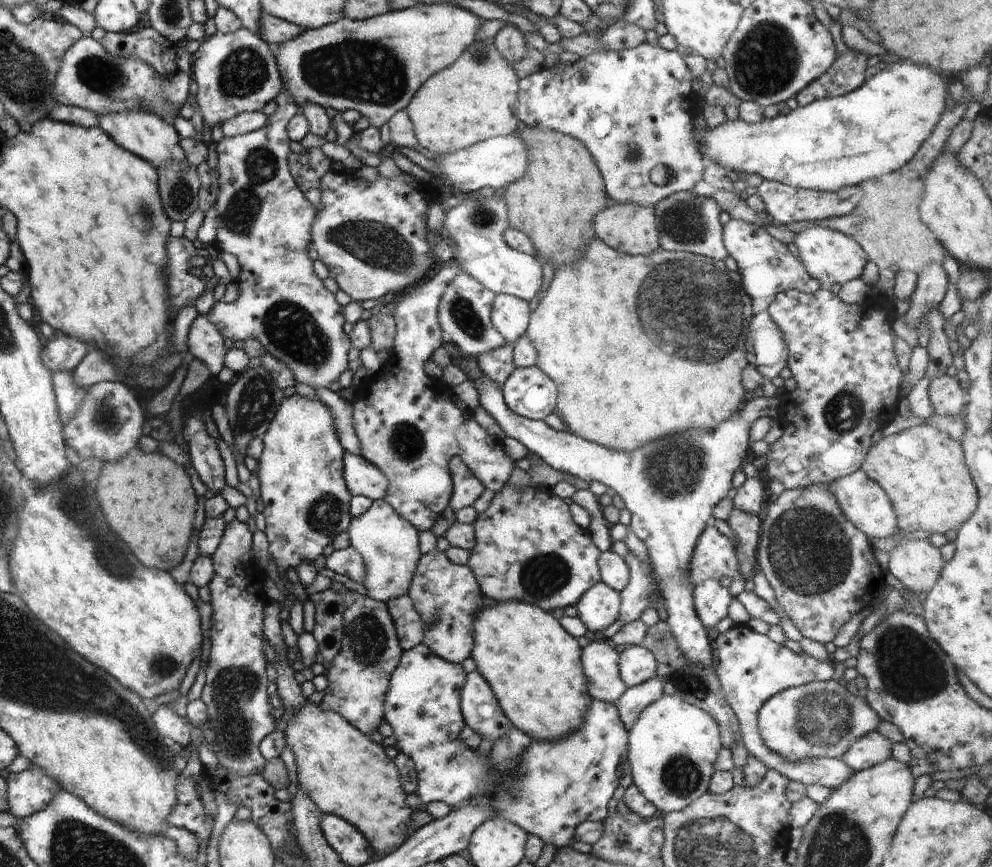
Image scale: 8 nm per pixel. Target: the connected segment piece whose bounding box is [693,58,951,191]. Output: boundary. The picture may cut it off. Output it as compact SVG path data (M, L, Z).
M892 59L892 66L886 69L881 69L880 72L874 74L872 78L864 81L860 88L853 90L851 93L839 97L826 97L823 99L813 100L809 105L798 107L797 109L788 112L786 115L778 115L776 118L763 119L757 123L747 123L742 119L724 121L720 126L706 129L695 129L693 126L693 139L697 144L699 151L706 160L710 160L723 166L727 172L732 170L738 173L745 172L747 175L754 173L762 176L763 179L769 181L778 181L786 183L796 188L812 189L815 191L839 191L842 187L848 185L860 185L862 182L880 177L902 168L915 154L918 152L920 145L933 133L936 123L940 120L942 113L946 112L946 96L948 96L948 84L951 82L946 75L940 72L932 72L930 68L920 66L920 64L906 64L904 60Z

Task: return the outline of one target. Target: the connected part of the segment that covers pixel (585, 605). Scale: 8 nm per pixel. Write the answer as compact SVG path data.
M600 581L589 588L575 605L578 618L586 625L587 630L600 632L618 620L621 596Z

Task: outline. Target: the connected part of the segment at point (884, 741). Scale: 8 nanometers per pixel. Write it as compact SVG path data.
M874 731L853 741L849 750L843 754L842 759L849 767L861 771L892 757L892 744L890 739L878 731Z

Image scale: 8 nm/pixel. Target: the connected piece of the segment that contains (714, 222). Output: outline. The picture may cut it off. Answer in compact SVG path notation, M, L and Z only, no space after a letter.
M678 191L656 203L654 212L660 248L667 251L696 253L718 261L728 258L723 243L723 225L718 220L722 210L713 198L702 197L693 191Z

